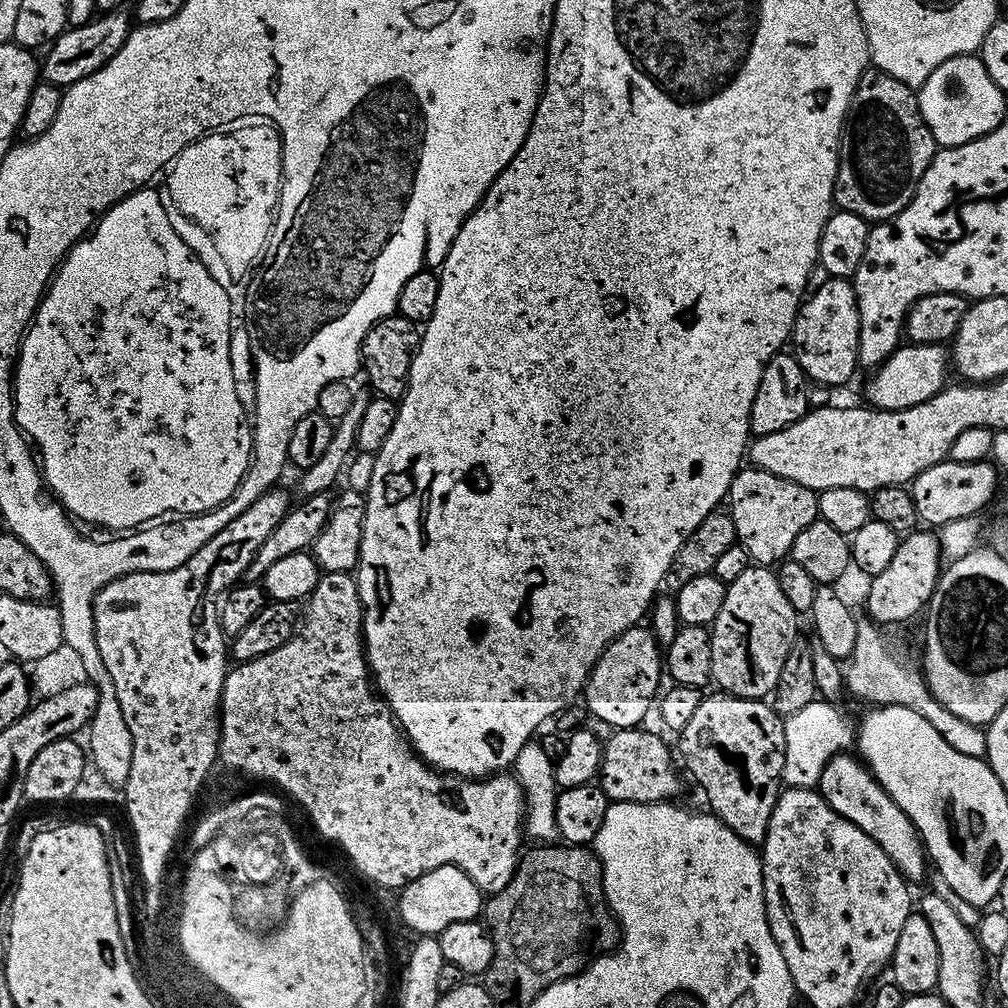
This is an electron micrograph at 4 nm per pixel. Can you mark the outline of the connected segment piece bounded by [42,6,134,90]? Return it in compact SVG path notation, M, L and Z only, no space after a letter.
M113 8L86 21L85 24L65 28L56 40L47 45L44 53L48 53L42 56L43 79L63 90L68 85L94 74L94 70L106 66L106 62L110 62L110 58L114 58L114 54L122 50L126 38L132 33L134 16L129 9L127 12L126 8Z

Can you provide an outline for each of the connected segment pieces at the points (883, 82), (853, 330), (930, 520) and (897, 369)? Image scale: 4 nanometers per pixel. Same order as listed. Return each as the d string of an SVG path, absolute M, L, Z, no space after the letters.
M872 66L861 76L844 118L840 166L836 169L834 204L839 211L858 214L869 222L897 216L911 202L922 174L938 151L920 113L917 93Z
M831 278L801 303L790 344L796 361L813 385L844 384L858 372L858 302L851 279Z
M949 458L930 466L930 470L922 470L922 474L918 474L910 482L910 493L919 519L928 526L934 526L930 524L941 526L954 522L955 519L983 513L984 507L997 499L996 474L998 475L997 465L988 458L987 460Z
M905 343L896 348L880 363L879 368L871 373L872 376L865 386L868 395L867 403L880 411L906 410L910 406L918 406L918 402L926 402L934 398L944 387L949 372L950 352L944 344L914 344Z

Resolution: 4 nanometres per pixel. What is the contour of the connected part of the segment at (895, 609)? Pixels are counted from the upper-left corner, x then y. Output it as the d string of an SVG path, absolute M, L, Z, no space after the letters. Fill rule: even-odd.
M922 528L907 533L899 541L888 566L867 581L869 583L867 615L880 626L900 624L903 620L918 615L919 612L921 615L925 611L928 599L934 594L941 571L939 537L933 531Z

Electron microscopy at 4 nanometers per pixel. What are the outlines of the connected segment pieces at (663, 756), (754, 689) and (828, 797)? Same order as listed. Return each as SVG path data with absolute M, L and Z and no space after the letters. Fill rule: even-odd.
M647 728L615 729L608 740L605 739L603 762L601 764L600 785L611 803L634 801L639 804L663 803L673 799L680 790L680 778L674 768L667 744Z
M750 566L728 584L726 599L718 618L710 626L712 634L712 679L717 689L747 700L764 700L776 690L782 662L798 639L798 614L790 606L775 571L768 566Z
M837 754L830 758L821 774L818 791L832 809L842 818L854 822L858 830L870 834L878 846L894 862L900 875L909 882L920 880L924 871L930 868L930 861L924 851L924 841L920 839L920 831L912 825L908 815L882 790L882 786L874 777L868 765L855 755Z

